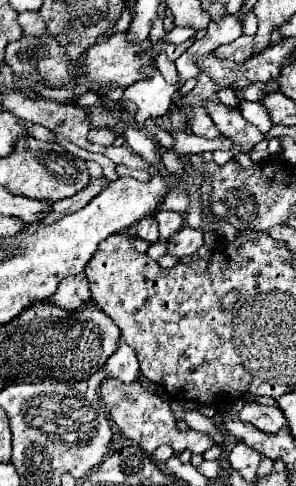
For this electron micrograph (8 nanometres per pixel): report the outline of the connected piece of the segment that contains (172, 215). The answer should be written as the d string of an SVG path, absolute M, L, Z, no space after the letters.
M161 211L155 215L157 223L159 223L159 233L161 233L161 241L169 241L183 225L183 217L177 211Z

